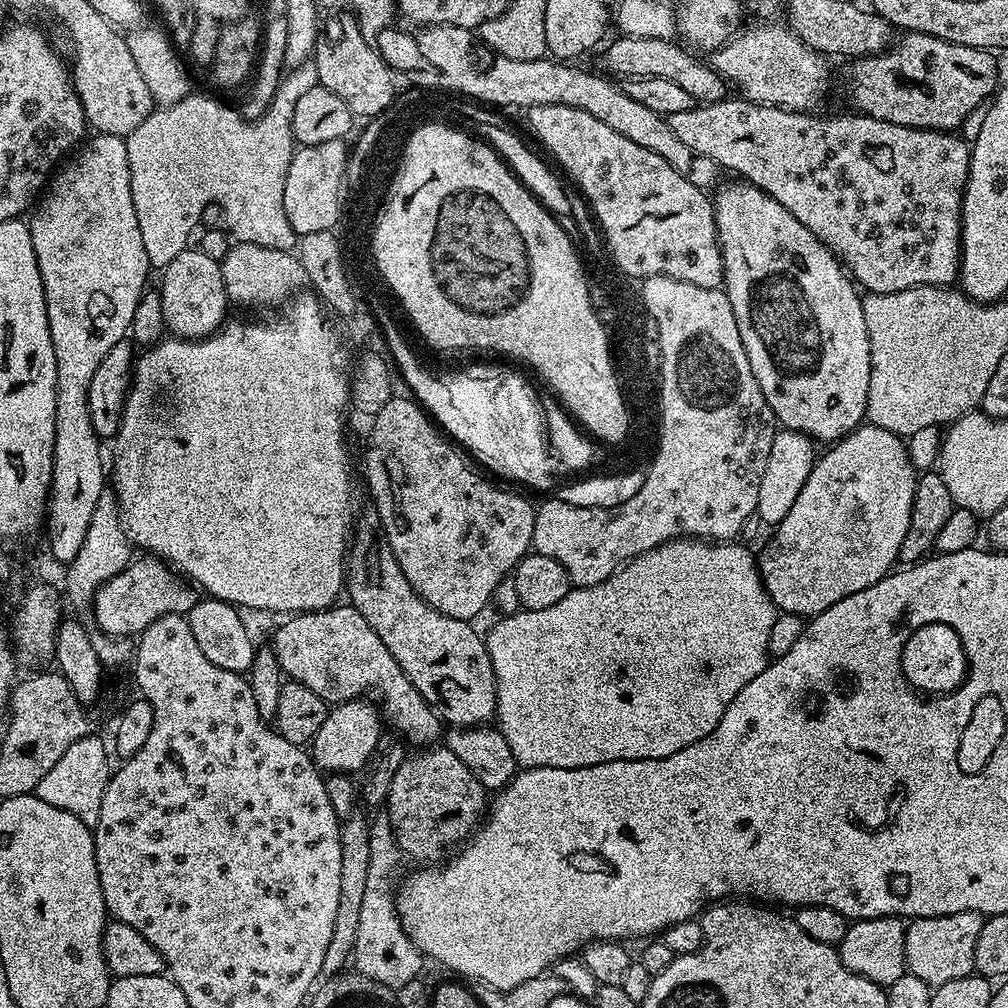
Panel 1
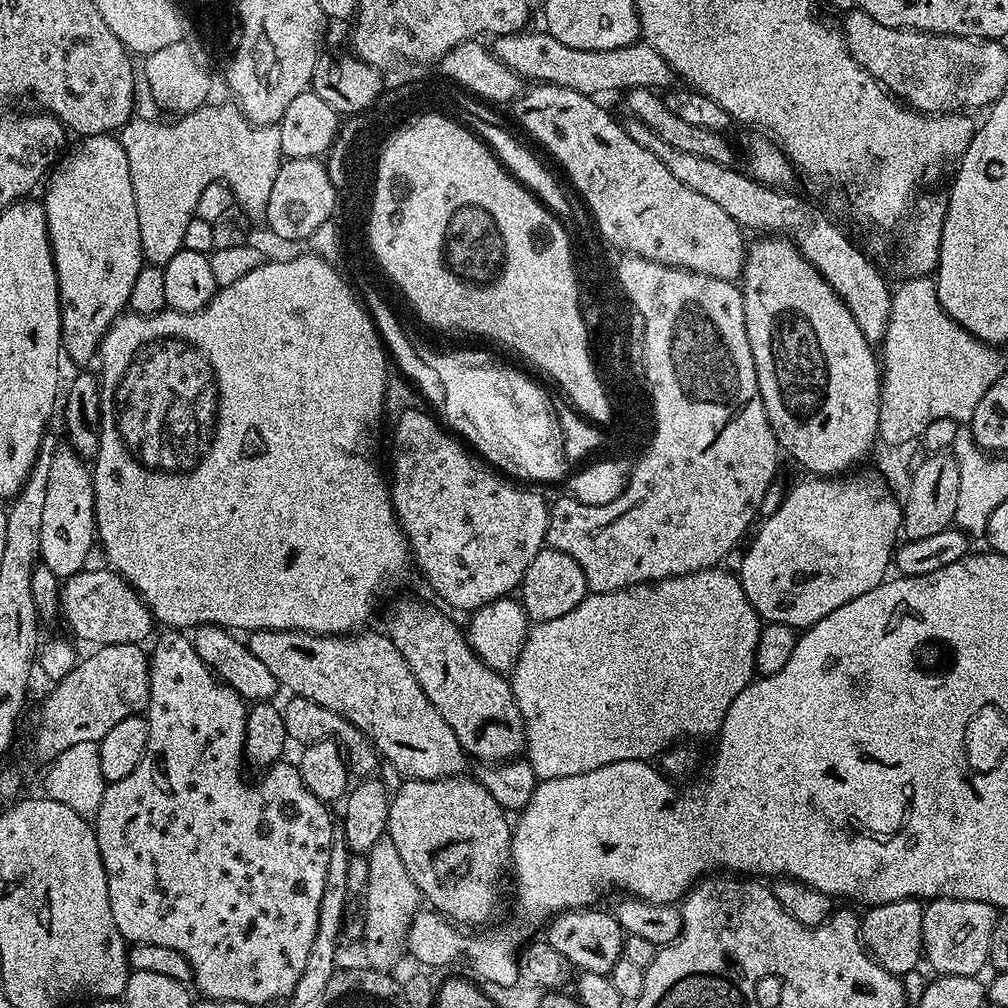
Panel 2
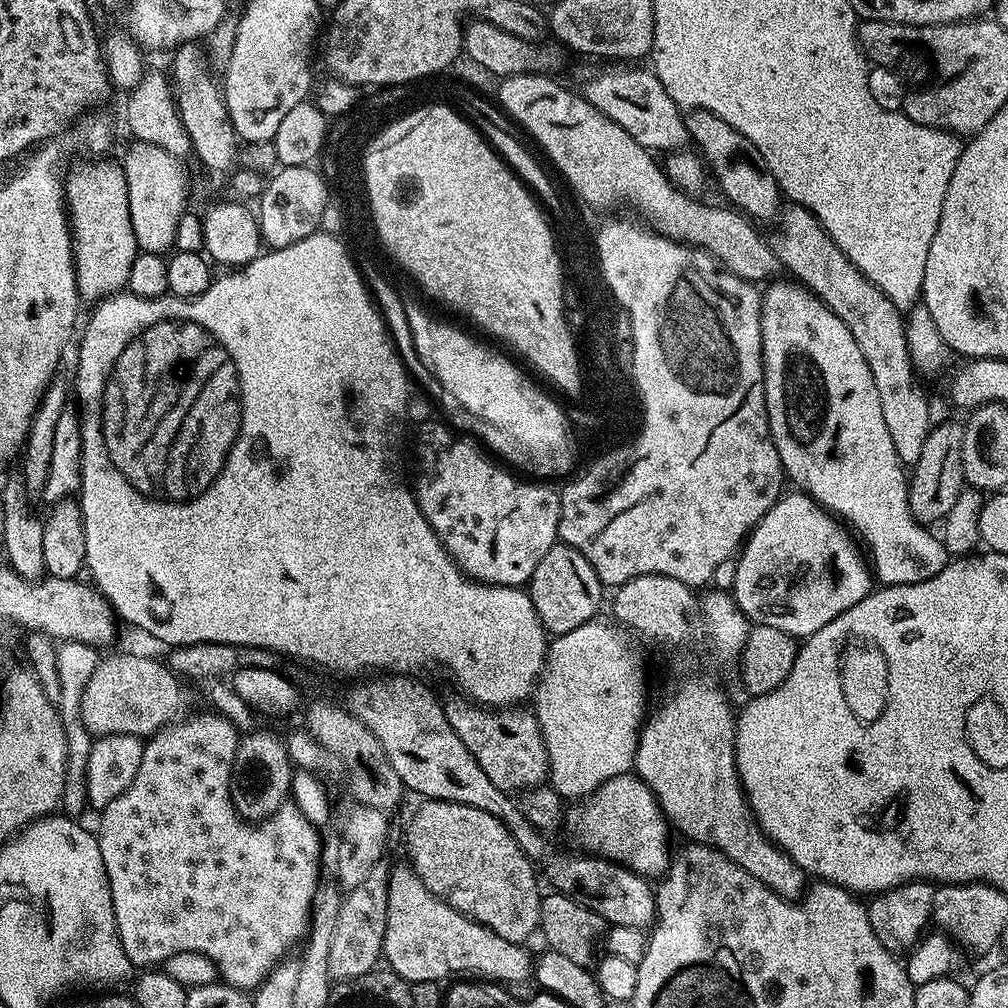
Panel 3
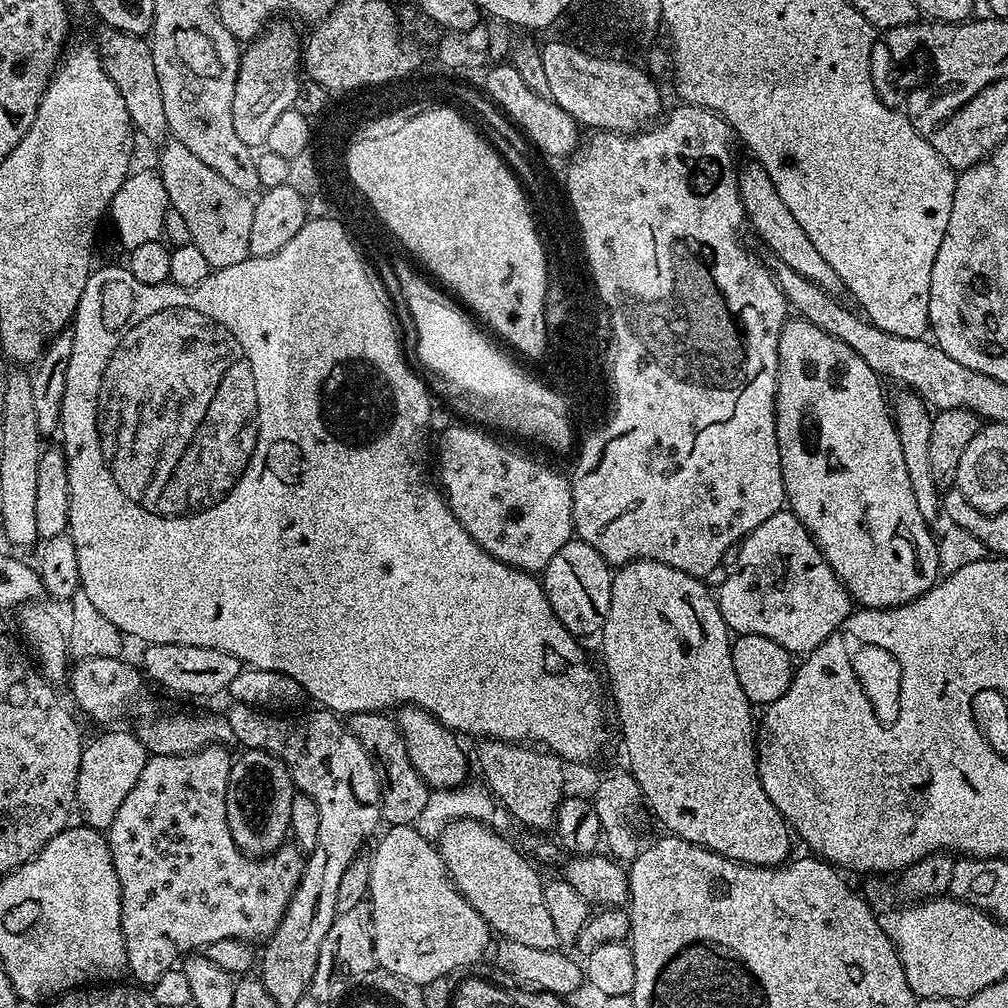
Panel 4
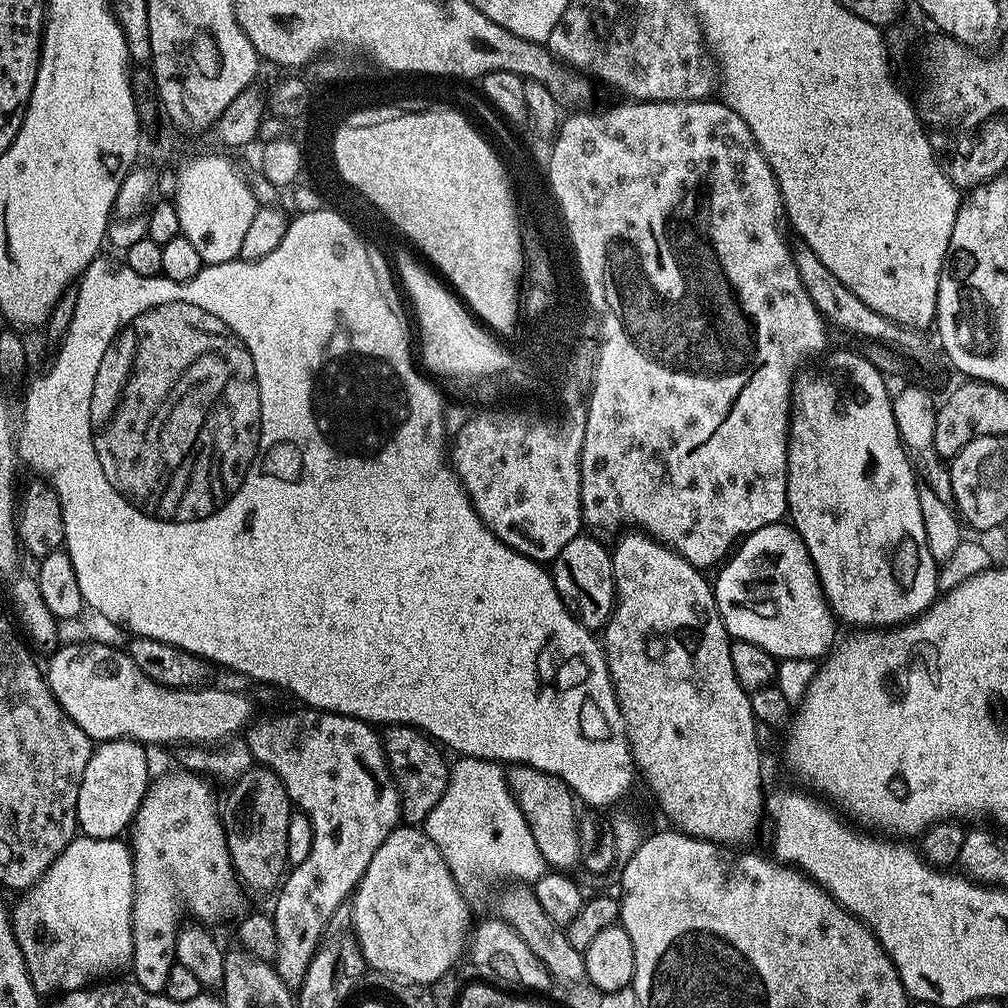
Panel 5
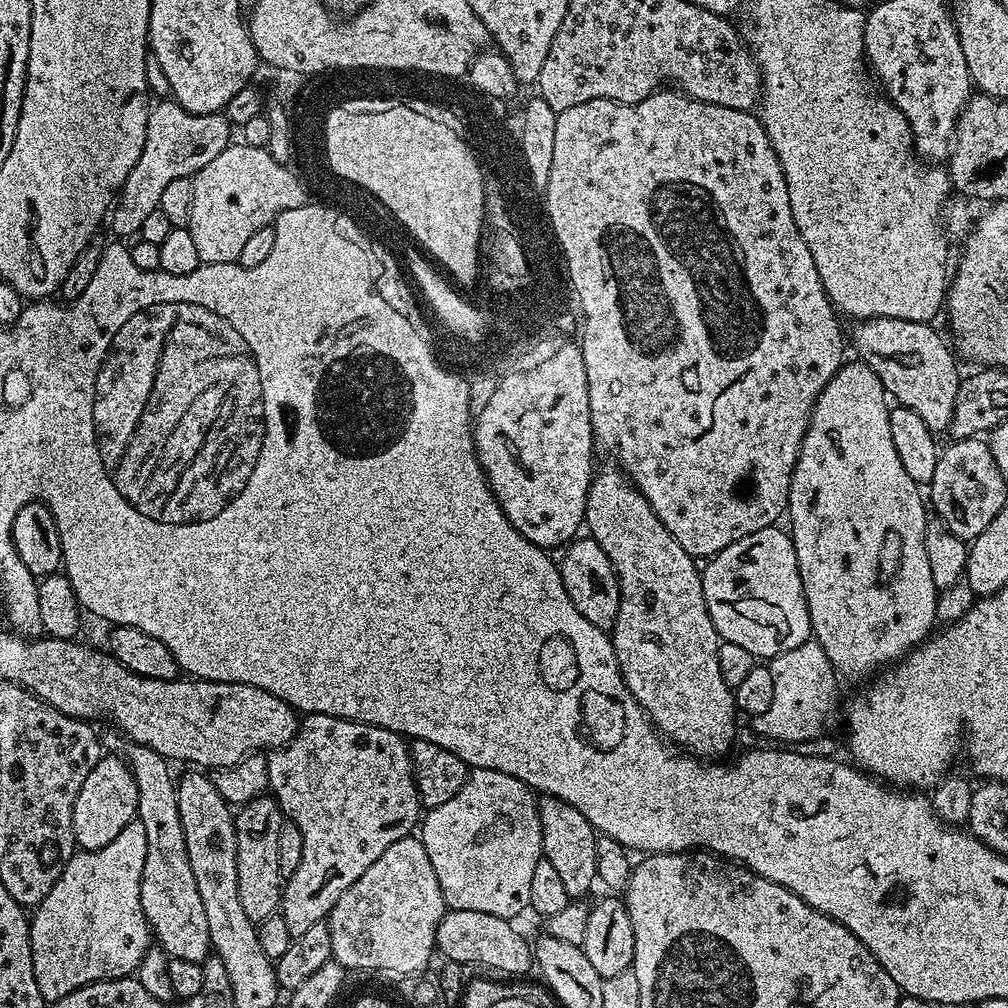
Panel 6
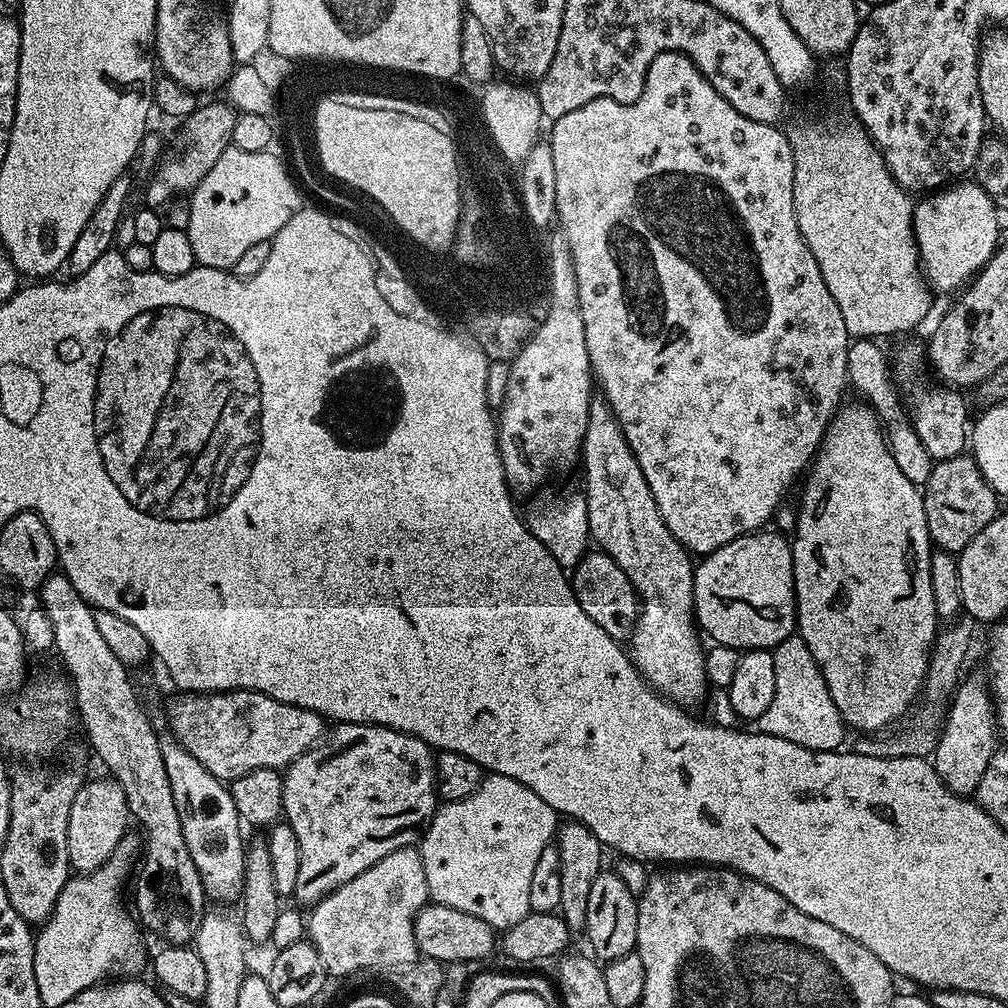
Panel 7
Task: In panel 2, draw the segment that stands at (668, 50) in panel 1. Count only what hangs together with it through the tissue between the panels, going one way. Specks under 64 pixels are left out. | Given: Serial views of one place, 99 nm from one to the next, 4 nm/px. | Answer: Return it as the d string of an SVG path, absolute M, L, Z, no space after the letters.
M532 31L498 36L494 40L497 58L525 81L557 84L583 96L600 98L603 92L627 94L631 88L664 90L669 87L667 84L674 80L674 73L666 58L662 58L662 54L658 54L658 50L654 50L654 46L649 44L637 42L630 46L616 46L610 50L574 50L574 46L558 42L558 38L549 36L547 31Z

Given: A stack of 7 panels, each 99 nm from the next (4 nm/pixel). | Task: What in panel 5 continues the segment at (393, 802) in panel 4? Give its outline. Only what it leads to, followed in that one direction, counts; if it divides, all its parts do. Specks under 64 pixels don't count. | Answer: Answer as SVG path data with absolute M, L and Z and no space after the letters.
M398 724L389 727L387 732L383 737L384 747L388 753L392 779L396 781L396 787L400 790L400 815L403 823L408 826L423 825L430 810L434 810L434 806L442 802L442 794L446 794L450 760L443 756L445 753L419 728Z

